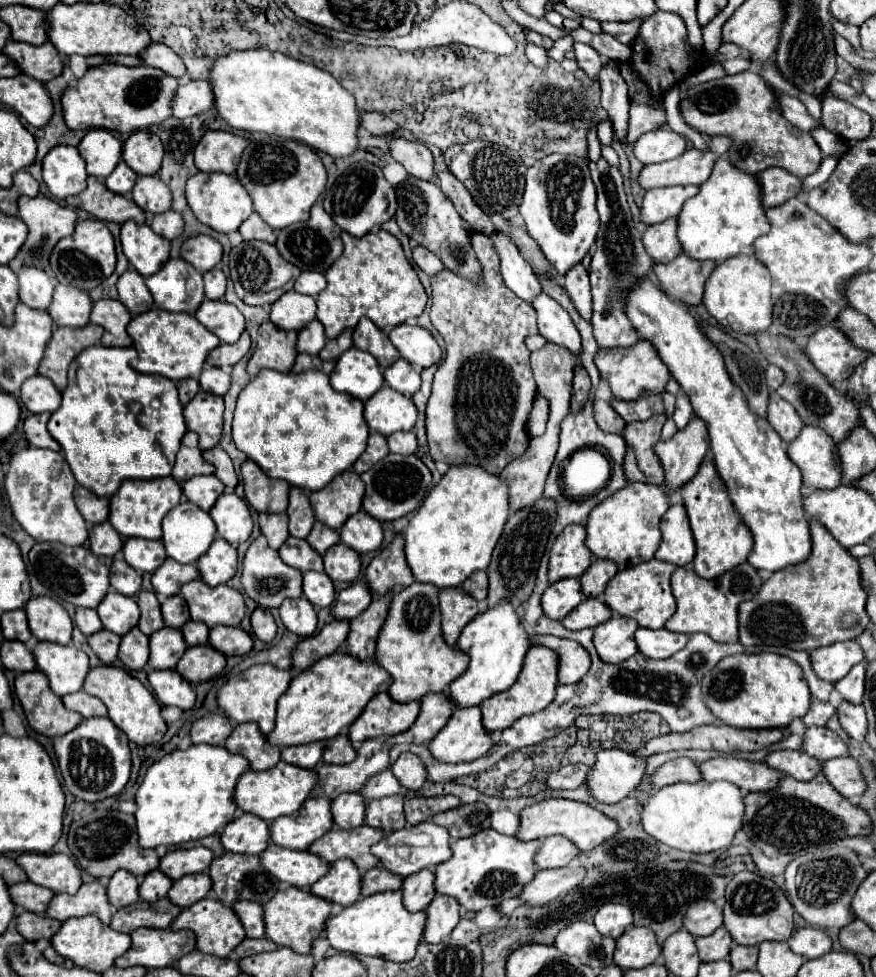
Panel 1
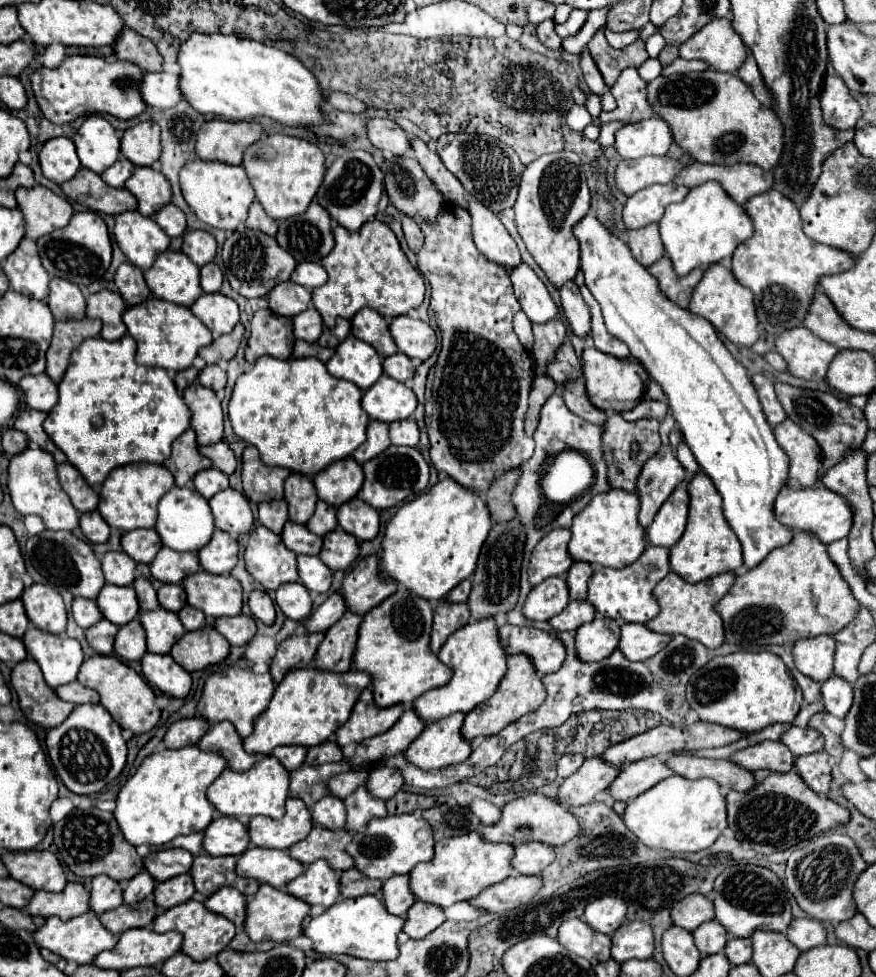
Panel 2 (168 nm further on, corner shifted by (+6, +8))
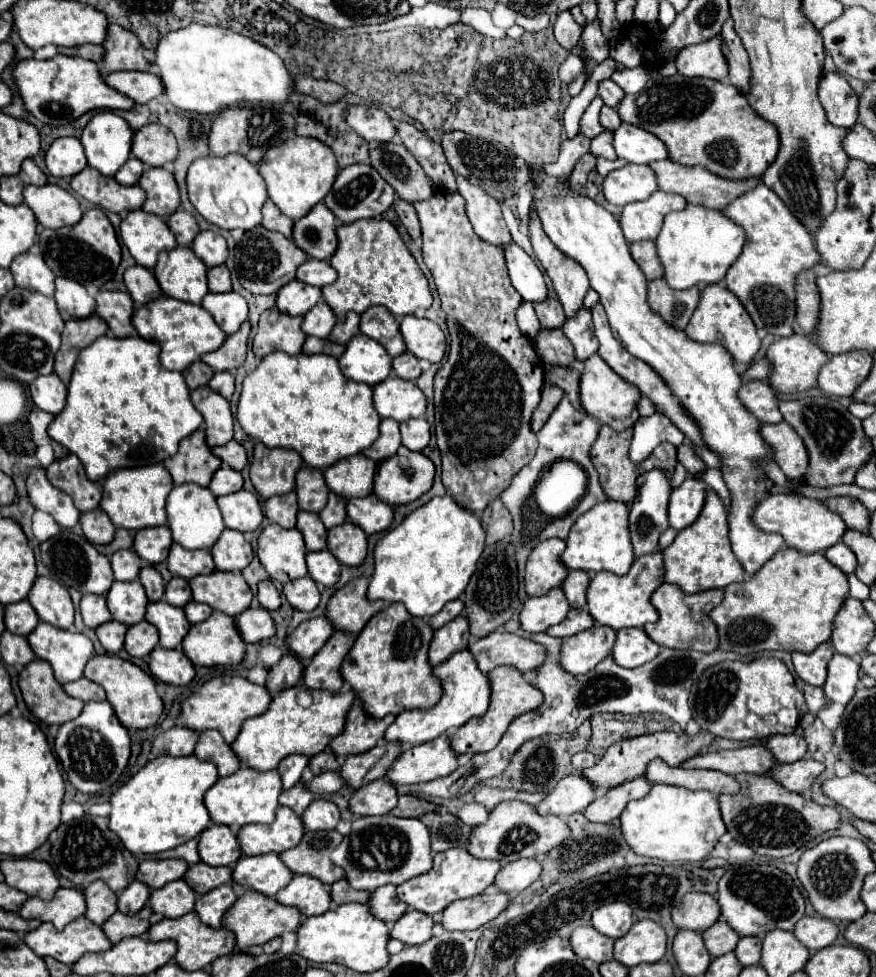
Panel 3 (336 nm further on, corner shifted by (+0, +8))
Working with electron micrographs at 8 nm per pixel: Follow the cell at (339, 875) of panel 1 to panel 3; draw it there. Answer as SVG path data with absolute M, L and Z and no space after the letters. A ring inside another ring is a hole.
M295 875L291 883L281 889L275 899L283 905L295 905L303 915L321 915L331 907L331 893L323 881L315 881L313 877Z

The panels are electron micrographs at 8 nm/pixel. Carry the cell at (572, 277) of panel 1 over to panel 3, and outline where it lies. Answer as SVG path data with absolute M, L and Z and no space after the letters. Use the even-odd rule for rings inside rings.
M581 307L575 317L569 317L563 325L563 333L575 347L575 355L579 361L585 361L593 353L597 353L599 341L591 329L591 311Z

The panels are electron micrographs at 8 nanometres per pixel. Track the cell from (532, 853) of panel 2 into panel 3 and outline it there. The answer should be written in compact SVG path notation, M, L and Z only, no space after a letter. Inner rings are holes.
M523 857L519 861L507 863L497 873L495 885L497 885L499 891L517 895L519 891L527 889L535 879L539 879L539 875L541 875L541 863L539 863L539 859L535 859L535 857L531 857L531 859Z

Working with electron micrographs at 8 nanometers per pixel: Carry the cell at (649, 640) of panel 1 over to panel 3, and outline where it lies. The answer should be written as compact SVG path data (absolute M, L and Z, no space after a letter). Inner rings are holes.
M619 629L613 647L613 659L627 669L635 669L651 661L659 651L661 647L655 645L655 641L651 641L643 629Z

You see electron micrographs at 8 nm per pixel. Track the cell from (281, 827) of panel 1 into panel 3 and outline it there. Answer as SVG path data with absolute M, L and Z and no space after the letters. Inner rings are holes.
M285 805L277 809L277 819L271 825L245 825L239 831L239 843L245 855L283 853L295 847L305 833L303 819L291 813Z

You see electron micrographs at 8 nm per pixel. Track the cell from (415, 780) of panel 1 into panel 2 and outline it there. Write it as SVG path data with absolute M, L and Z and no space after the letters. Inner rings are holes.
M377 765L377 767L373 767L369 771L365 787L371 793L371 797L387 801L387 799L391 799L403 787L401 773L397 773L395 769L389 769L385 765Z

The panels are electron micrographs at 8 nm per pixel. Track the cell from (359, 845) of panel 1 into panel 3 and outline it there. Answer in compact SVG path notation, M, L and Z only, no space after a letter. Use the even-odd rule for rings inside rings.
M307 831L297 847L283 851L279 857L293 873L307 873L331 885L343 879L343 869L331 865L331 853L341 841L339 831Z

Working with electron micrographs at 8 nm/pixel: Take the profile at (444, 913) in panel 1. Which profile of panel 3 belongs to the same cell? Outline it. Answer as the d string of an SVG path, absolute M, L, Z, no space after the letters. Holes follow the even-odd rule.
M409 909L399 921L391 925L391 937L399 939L407 945L419 945L429 941L433 935L433 917L427 917L427 913L415 913L415 909Z

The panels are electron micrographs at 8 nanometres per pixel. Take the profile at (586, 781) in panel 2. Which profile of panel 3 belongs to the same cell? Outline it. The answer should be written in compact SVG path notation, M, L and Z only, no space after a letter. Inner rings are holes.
M571 773L563 777L555 789L537 805L537 811L569 817L577 811L583 811L595 799L595 793L597 789L581 773Z

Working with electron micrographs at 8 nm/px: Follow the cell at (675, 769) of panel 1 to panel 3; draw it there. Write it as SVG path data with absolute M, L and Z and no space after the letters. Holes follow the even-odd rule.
M645 775L637 777L635 781L627 781L625 785L607 789L599 797L595 797L595 801L583 813L589 821L611 823L613 819L617 819L623 813L623 809L627 807L629 801L645 797L651 791L651 787L653 787L653 783Z

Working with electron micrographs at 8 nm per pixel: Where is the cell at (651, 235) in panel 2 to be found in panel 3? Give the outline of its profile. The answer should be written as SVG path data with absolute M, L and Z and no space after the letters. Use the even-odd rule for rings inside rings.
M637 241L635 245L631 245L631 255L649 281L663 275L663 265L659 265L659 257L653 241Z

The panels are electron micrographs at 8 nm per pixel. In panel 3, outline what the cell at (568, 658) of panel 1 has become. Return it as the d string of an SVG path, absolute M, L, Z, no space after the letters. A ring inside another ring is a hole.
M493 631L487 637L473 641L469 649L483 673L493 671L497 665L513 665L527 673L537 669L547 655L543 645L507 631Z

